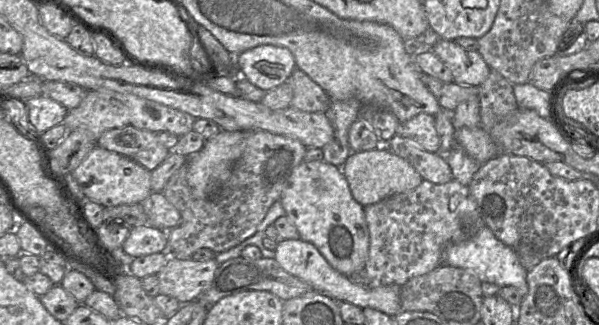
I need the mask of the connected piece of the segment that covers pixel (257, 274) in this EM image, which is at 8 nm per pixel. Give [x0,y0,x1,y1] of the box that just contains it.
[195,256,315,308]

